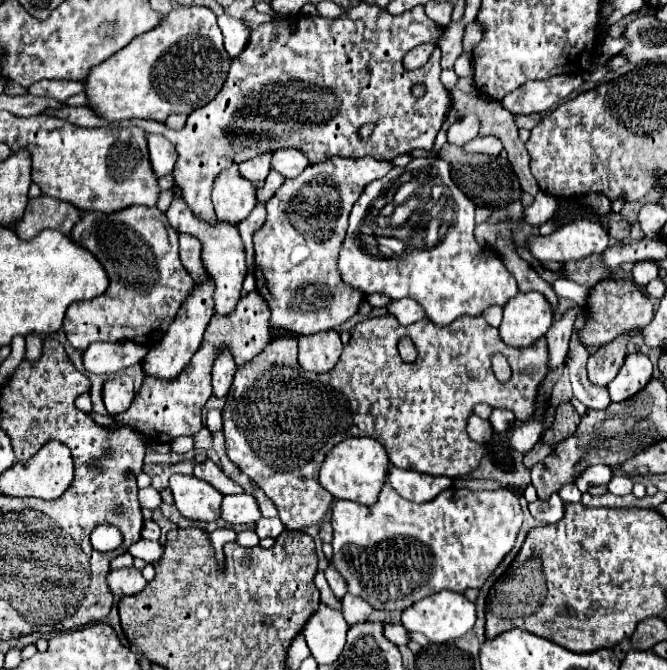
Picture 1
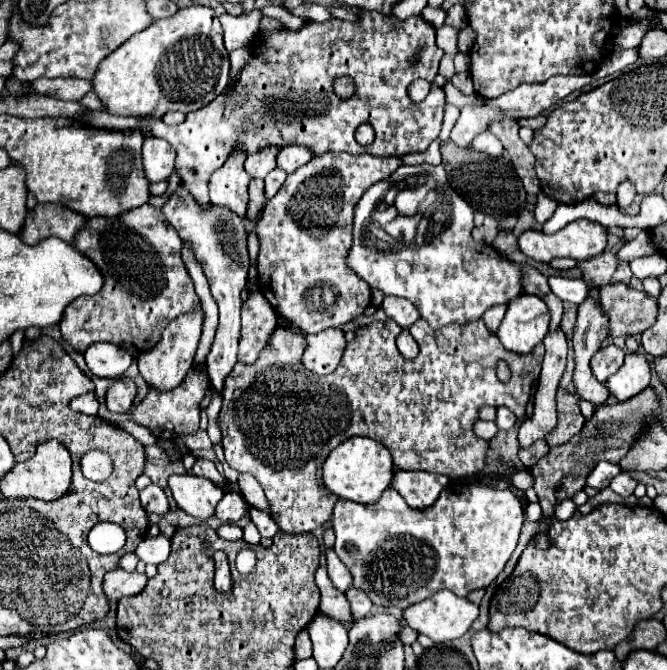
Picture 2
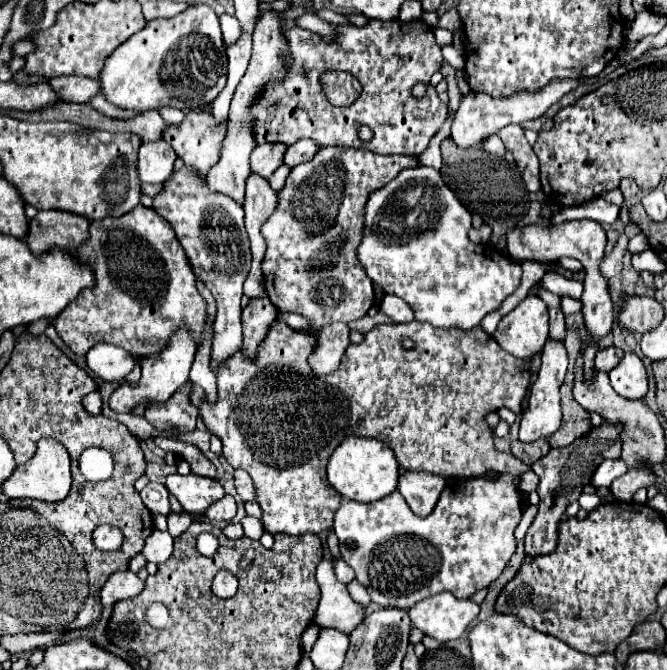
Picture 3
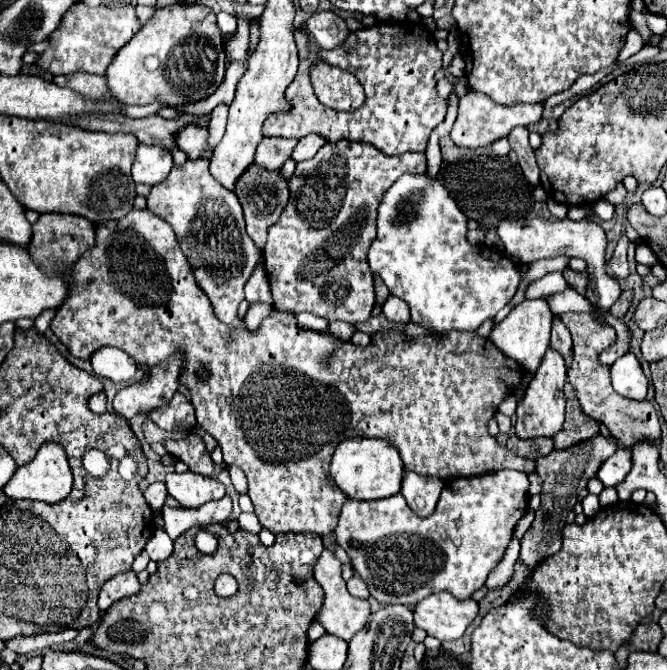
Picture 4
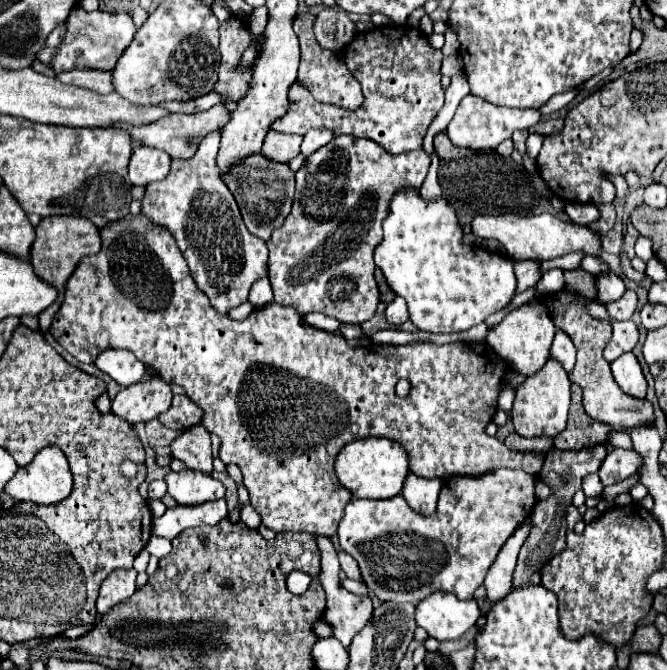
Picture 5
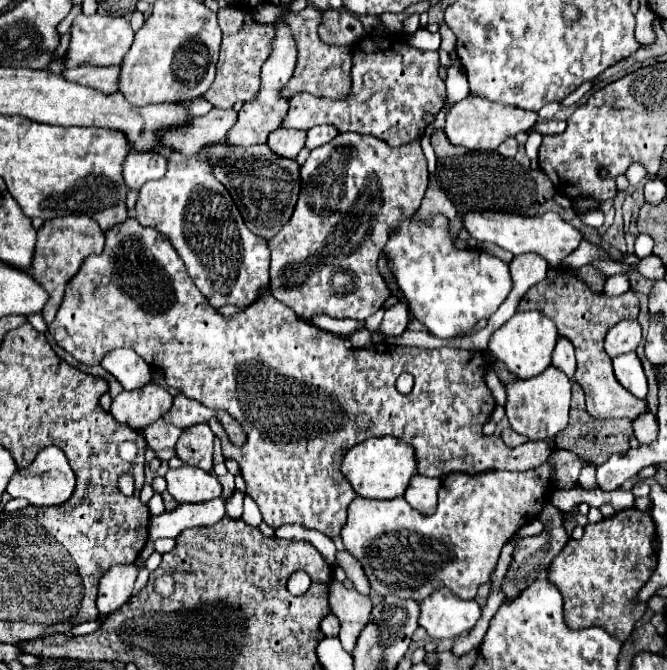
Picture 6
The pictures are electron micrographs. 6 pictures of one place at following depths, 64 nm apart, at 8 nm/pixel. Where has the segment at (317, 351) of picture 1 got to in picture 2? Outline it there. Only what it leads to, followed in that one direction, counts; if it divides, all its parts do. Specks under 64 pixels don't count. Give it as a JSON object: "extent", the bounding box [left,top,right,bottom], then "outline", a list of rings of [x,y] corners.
{"extent":[302,328,346,374],"outline":[[[328,328],[318,334],[308,334],[302,364],[314,374],[330,374],[340,364],[344,348],[346,340],[340,328]]]}

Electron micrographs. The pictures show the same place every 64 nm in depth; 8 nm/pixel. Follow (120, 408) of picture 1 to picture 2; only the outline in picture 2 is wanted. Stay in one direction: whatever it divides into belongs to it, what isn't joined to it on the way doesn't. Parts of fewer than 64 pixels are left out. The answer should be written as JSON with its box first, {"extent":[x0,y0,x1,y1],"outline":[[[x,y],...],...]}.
{"extent":[106,378,136,412],"outline":[[[130,378],[114,380],[106,392],[106,406],[110,412],[128,412],[136,398],[136,386]]]}

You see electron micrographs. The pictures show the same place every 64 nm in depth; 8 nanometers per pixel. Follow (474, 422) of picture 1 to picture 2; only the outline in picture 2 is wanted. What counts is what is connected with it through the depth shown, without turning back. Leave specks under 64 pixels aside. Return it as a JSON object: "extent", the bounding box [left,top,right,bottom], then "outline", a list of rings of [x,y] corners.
{"extent":[474,420,498,440],"outline":[[[476,420],[474,424],[474,432],[480,440],[492,440],[498,434],[498,428],[494,422],[484,422],[484,420]]]}

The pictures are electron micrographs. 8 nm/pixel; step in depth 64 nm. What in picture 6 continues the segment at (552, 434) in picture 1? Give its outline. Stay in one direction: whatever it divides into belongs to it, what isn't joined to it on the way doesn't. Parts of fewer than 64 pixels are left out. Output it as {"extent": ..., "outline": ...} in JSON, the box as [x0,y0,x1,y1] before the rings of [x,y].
{"extent":[554,382,632,466],"outline":[[[574,382],[572,384],[572,408],[570,408],[570,422],[564,428],[564,432],[560,432],[554,442],[558,448],[562,450],[570,450],[578,456],[586,456],[594,466],[602,464],[604,460],[608,460],[608,456],[612,452],[626,452],[628,450],[628,440],[632,436],[632,428],[628,420],[596,420],[592,418],[586,408],[584,408],[584,392],[582,388]]]}

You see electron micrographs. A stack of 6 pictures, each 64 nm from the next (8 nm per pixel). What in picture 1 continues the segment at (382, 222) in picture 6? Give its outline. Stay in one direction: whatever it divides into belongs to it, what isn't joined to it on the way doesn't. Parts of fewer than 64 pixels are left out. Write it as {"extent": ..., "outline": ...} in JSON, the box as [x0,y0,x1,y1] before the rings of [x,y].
{"extent":[254,158,392,336],"outline":[[[330,158],[322,164],[310,164],[300,176],[286,180],[276,194],[266,202],[268,220],[254,234],[254,276],[256,276],[256,292],[266,300],[270,308],[270,326],[292,332],[294,336],[316,334],[322,330],[332,330],[346,322],[352,314],[356,314],[358,304],[362,302],[362,294],[348,288],[336,270],[338,248],[344,240],[348,214],[358,200],[364,186],[380,176],[386,176],[392,168],[392,162],[380,162],[374,158]]]}

